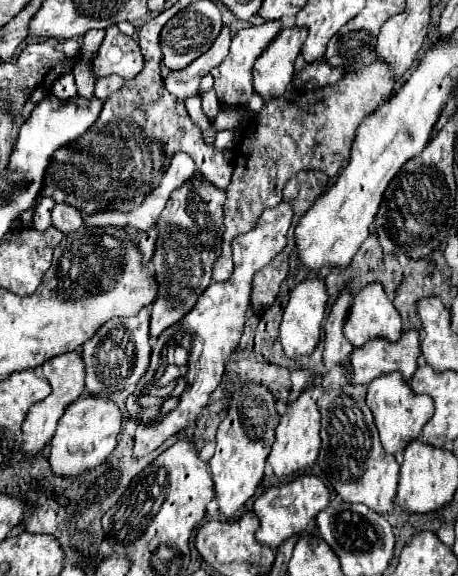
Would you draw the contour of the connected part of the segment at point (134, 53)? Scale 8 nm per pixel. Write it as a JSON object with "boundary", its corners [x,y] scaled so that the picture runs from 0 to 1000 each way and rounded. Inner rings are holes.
{"boundary":[[[253,43],[231,50],[231,64],[214,85],[214,95],[201,106],[210,134],[231,130],[262,130],[271,141],[288,137],[310,123],[314,102],[306,92],[301,75],[271,61]]]}

